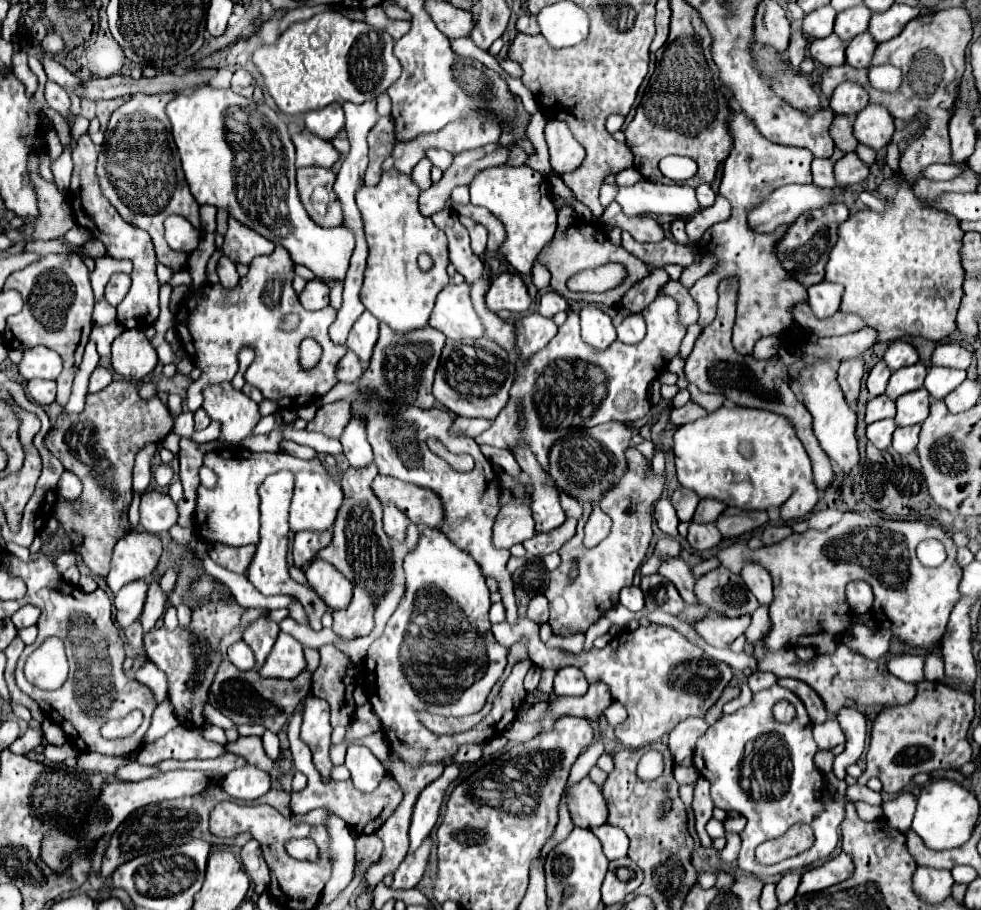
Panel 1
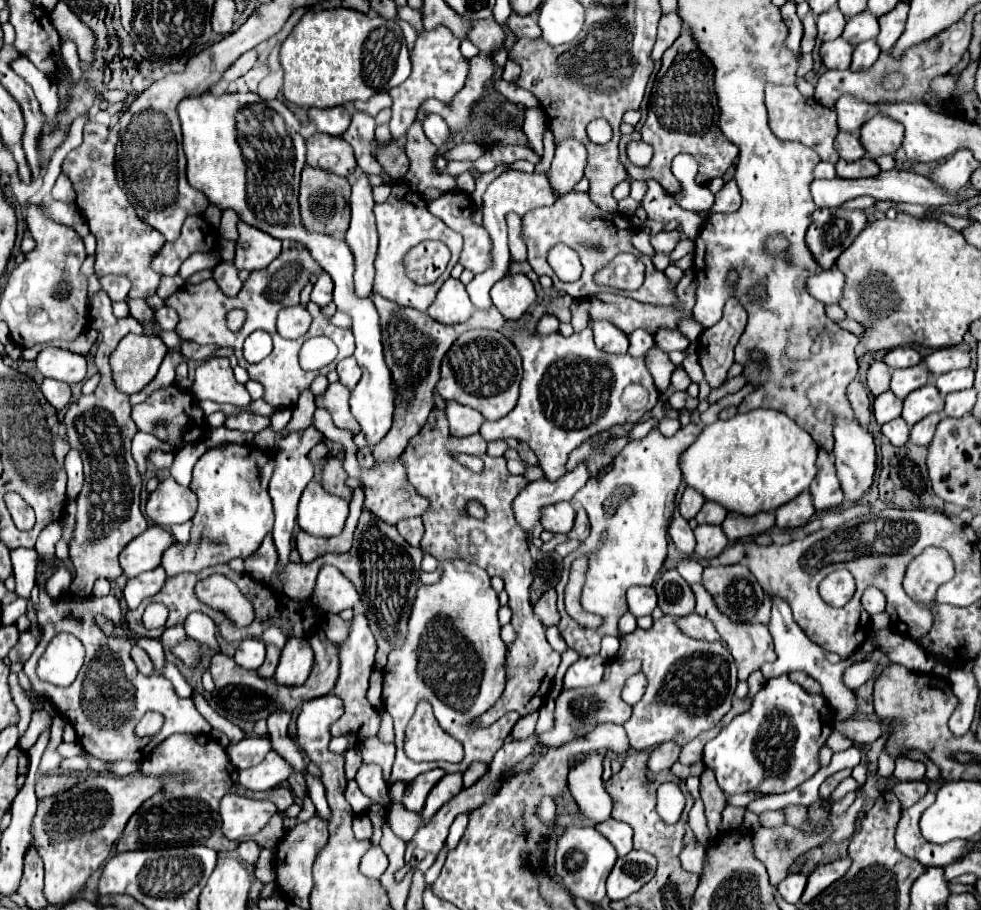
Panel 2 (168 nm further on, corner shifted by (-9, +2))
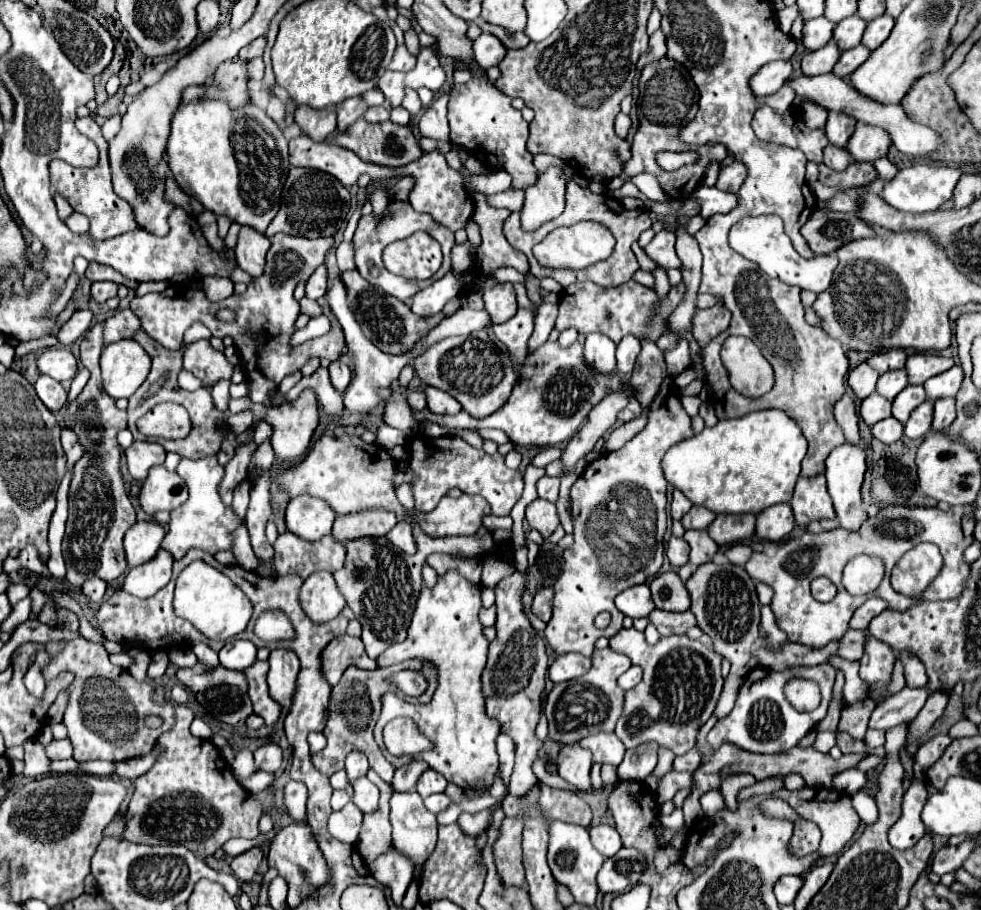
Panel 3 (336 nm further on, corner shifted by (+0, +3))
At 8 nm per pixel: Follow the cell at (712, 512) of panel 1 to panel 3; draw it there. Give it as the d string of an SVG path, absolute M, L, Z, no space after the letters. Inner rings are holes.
M694 505L684 517L682 517L682 525L684 529L706 529L712 521L714 521L714 513L708 511L706 507L698 507Z

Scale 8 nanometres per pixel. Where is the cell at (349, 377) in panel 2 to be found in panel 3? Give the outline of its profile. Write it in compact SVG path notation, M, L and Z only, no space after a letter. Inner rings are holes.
M346 359L332 361L328 369L330 369L330 381L332 381L334 389L340 391L340 393L344 393L346 387L348 387L348 383L350 383L350 379L352 379L352 371L350 371L348 361Z

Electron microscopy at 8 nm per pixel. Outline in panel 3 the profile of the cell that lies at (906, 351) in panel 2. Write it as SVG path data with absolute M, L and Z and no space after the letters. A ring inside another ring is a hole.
M890 349L884 353L876 353L868 359L870 367L874 367L878 373L886 373L892 369L904 369L906 363L906 353L902 349Z

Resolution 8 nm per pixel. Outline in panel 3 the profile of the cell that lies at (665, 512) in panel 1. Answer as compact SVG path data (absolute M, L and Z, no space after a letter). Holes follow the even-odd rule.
M672 537L666 547L666 557L672 567L682 567L688 563L688 551L690 551L690 547L686 541Z

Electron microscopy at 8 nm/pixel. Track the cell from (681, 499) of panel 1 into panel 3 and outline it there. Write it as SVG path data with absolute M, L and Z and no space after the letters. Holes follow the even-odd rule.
M674 489L672 497L674 499L672 499L672 505L670 505L670 515L672 515L672 519L682 519L682 515L686 515L690 511L692 503L678 489Z

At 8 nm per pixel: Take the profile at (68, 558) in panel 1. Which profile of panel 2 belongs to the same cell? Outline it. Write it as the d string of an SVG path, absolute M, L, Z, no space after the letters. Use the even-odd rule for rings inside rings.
M59 566L46 582L47 593L57 598L70 589L72 575L69 570Z

